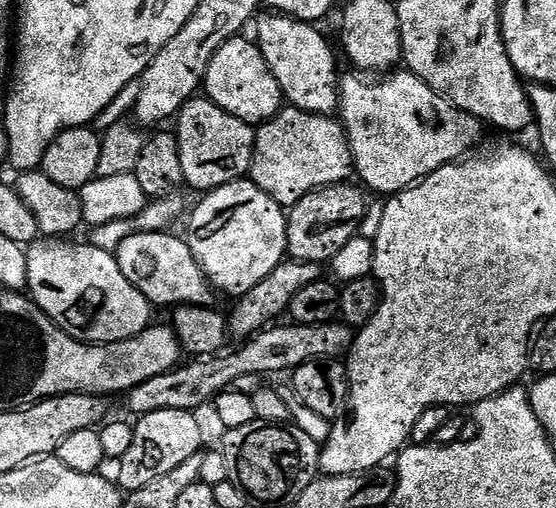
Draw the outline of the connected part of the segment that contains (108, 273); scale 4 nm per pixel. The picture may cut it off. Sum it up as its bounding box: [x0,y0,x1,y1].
[27,239,153,345]

